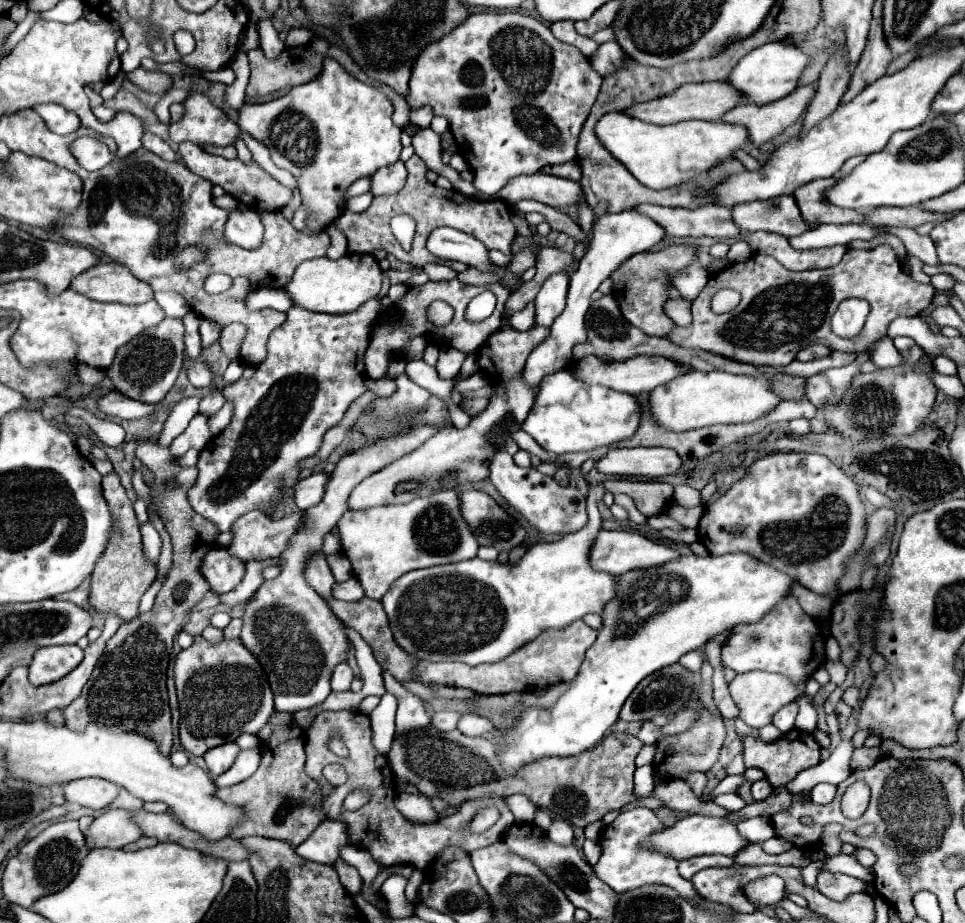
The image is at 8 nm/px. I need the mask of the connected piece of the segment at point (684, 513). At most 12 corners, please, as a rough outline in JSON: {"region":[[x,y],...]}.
{"region":[[704,506],[668,508],[668,516],[684,528],[696,528]]}

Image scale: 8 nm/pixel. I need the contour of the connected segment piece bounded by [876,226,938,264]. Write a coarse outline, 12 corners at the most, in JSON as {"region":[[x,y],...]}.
{"region":[[878,226],[898,236],[910,256],[924,264],[938,264],[930,236],[912,228]]}

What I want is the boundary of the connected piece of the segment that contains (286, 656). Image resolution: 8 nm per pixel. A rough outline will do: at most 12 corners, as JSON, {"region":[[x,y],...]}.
{"region":[[436,428],[344,456],[246,604],[240,640],[278,712],[322,704],[344,624],[304,580],[368,474]]}

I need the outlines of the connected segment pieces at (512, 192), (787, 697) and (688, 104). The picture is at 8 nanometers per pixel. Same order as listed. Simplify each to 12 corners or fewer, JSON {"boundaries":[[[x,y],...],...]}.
{"boundaries":[[[536,172],[510,180],[496,198],[580,204],[578,182]],[[768,672],[738,674],[730,694],[740,718],[762,728],[806,694],[806,682]],[[724,82],[682,84],[624,114],[652,124],[718,120],[740,96]]]}

